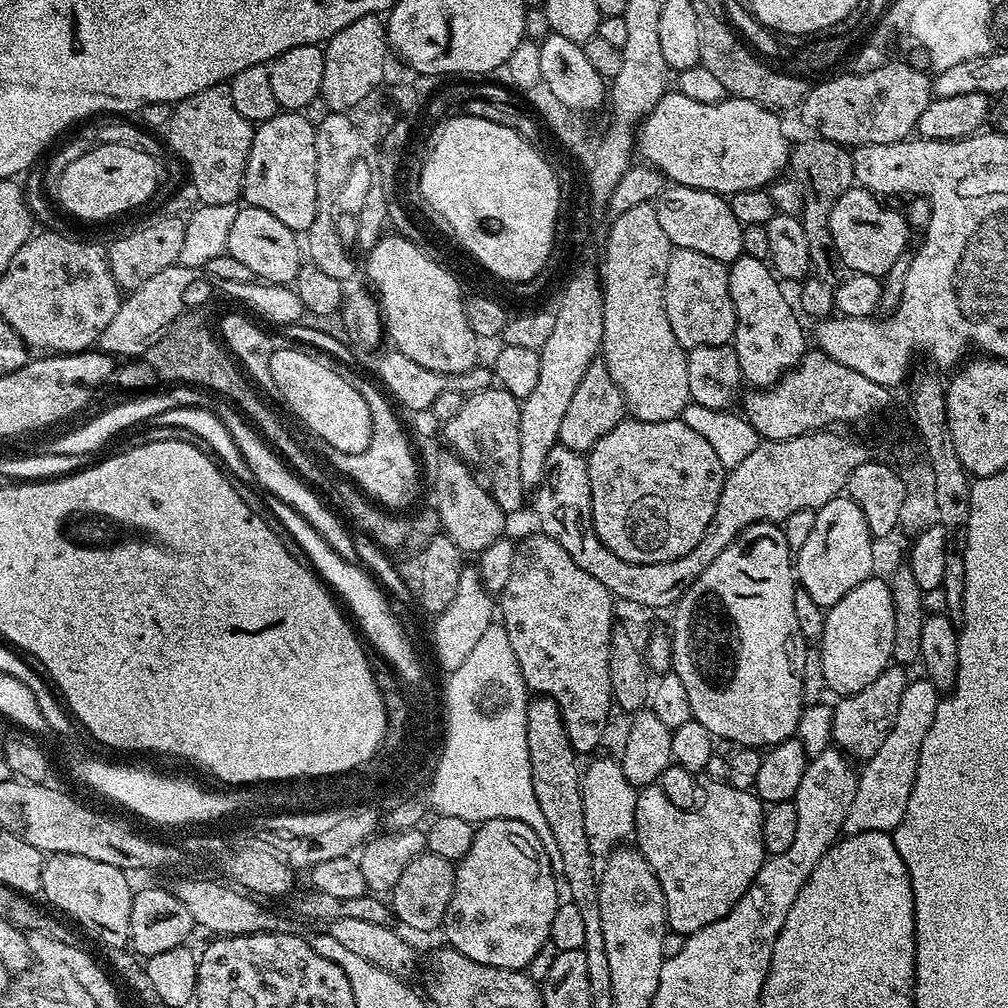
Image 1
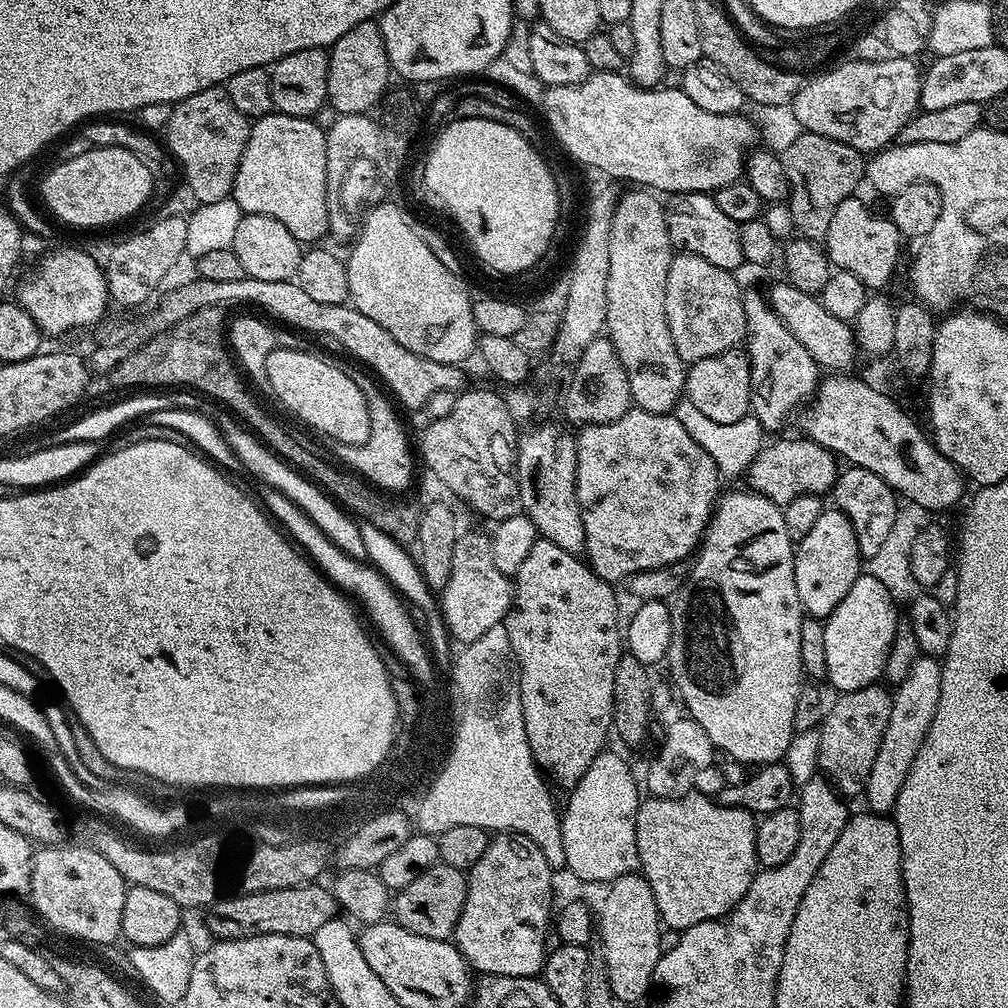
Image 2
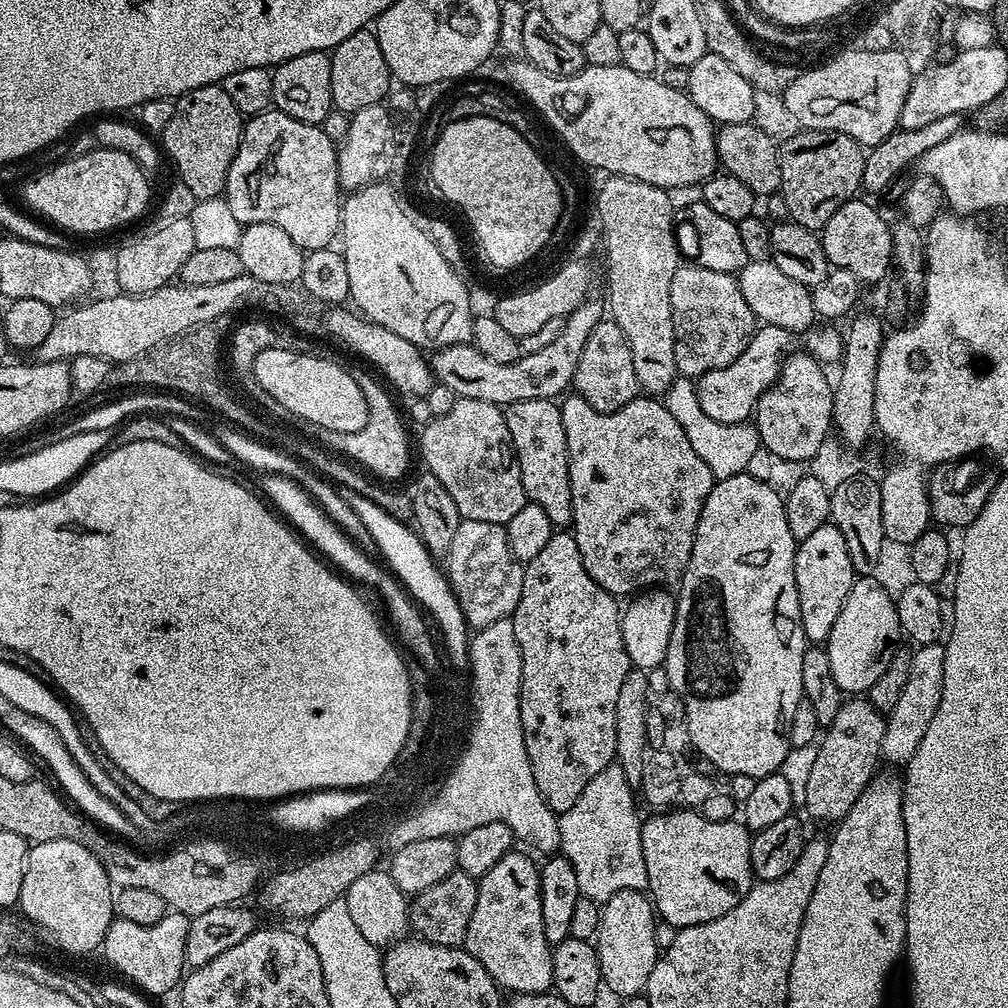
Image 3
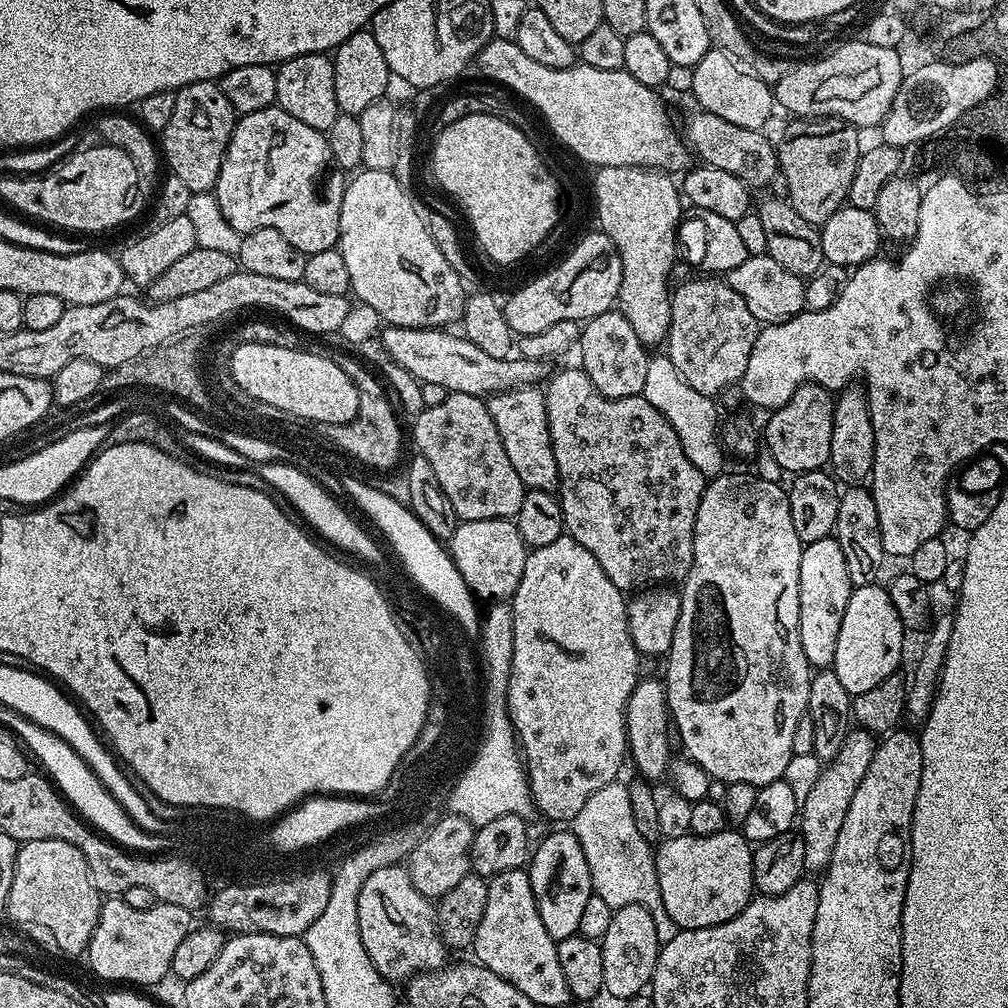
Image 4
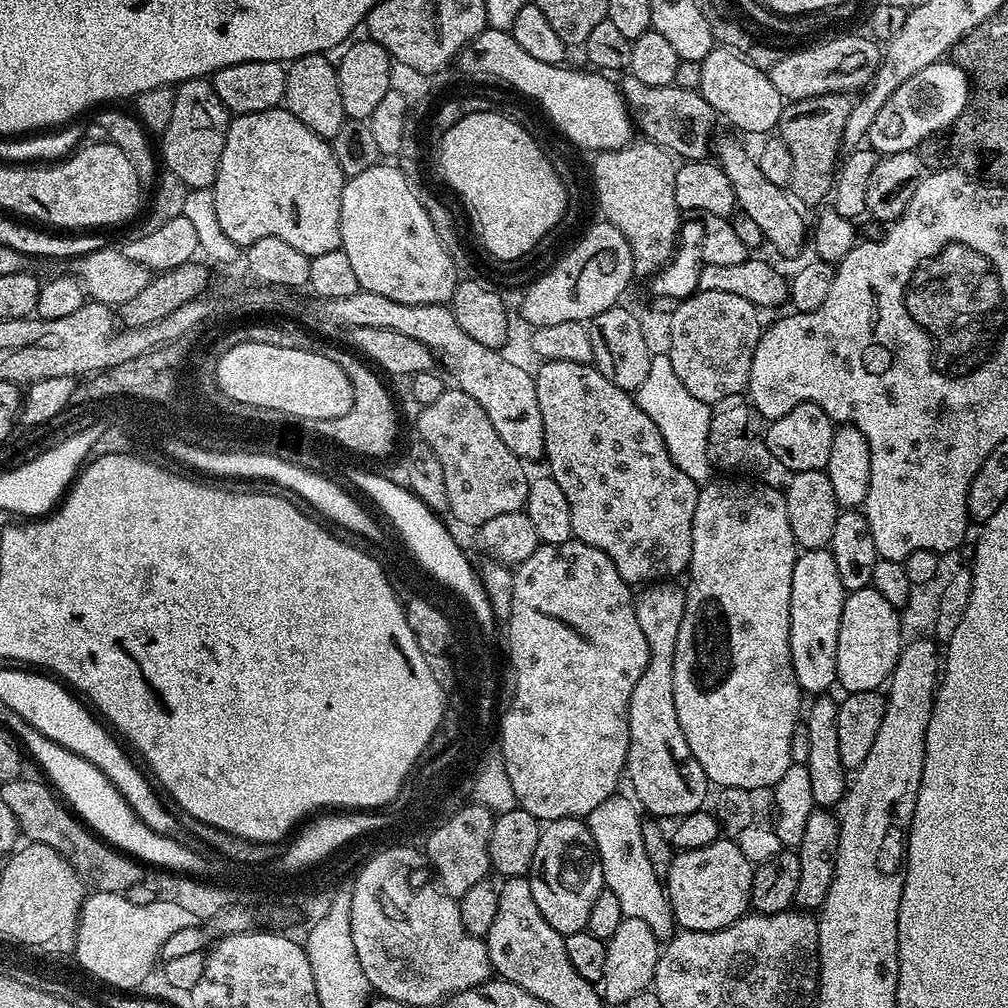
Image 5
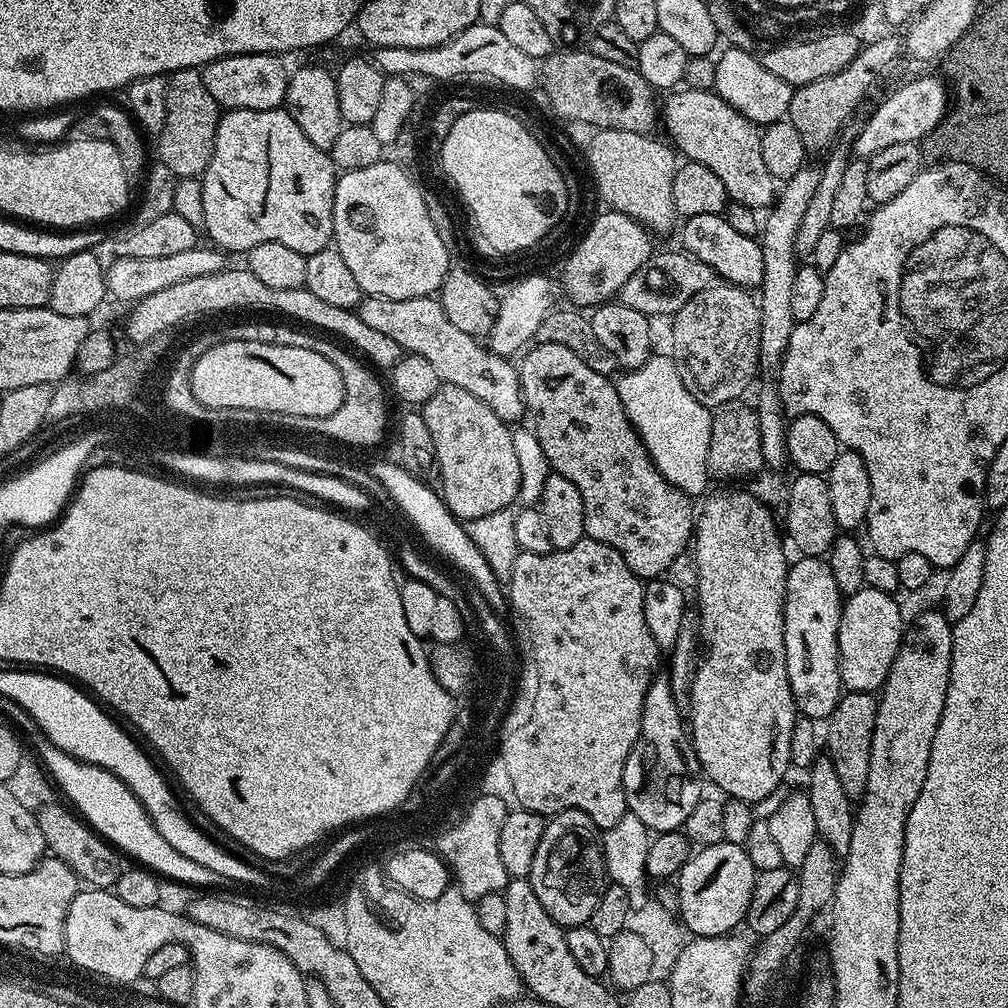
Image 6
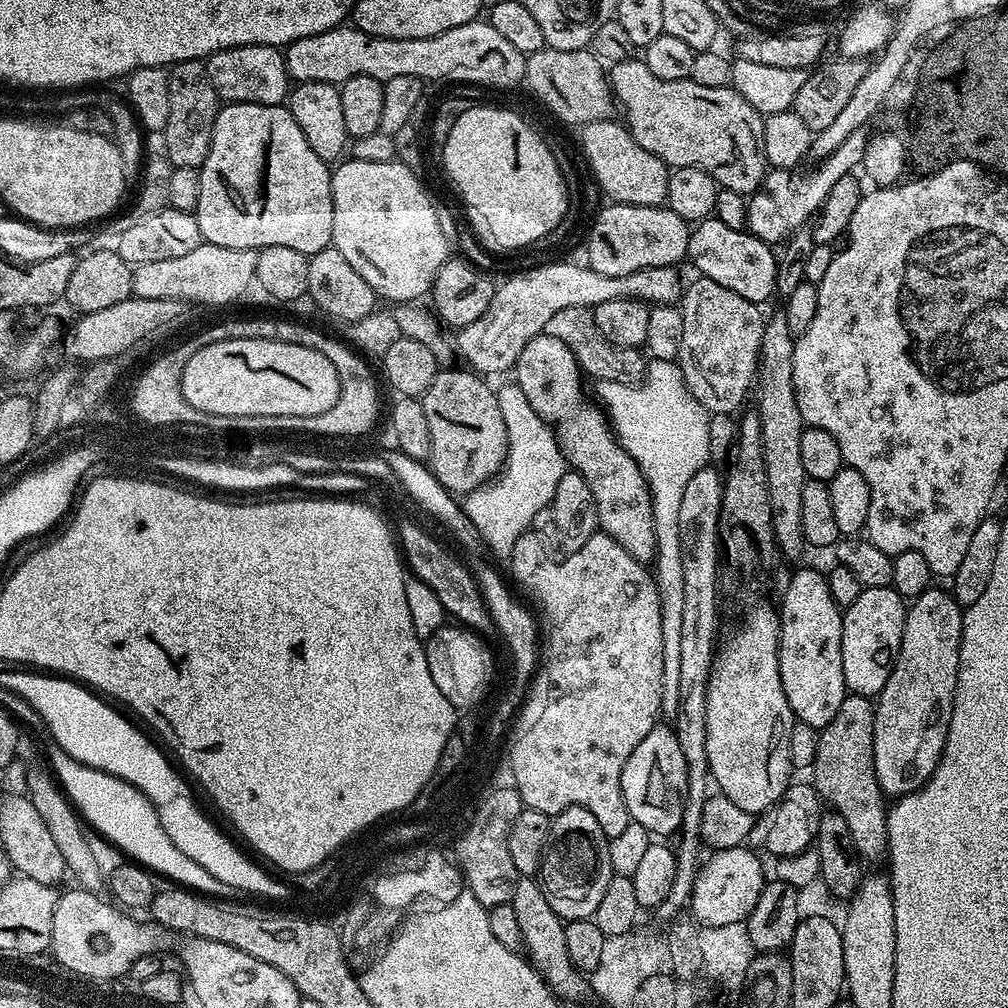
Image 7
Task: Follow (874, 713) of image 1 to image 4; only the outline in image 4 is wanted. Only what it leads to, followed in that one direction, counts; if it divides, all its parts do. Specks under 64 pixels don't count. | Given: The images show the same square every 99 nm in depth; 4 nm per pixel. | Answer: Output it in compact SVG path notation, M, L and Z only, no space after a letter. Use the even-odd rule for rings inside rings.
M849 731L838 754L833 760L827 761L826 766L821 767L819 778L799 805L798 834L804 840L806 850L804 867L809 873L820 874L827 868L834 854L834 842L838 842L838 830L842 830L846 810L850 810L850 798L854 798L854 790L858 790L858 782L862 782L862 774L866 774L874 758L877 743L877 737L871 732Z

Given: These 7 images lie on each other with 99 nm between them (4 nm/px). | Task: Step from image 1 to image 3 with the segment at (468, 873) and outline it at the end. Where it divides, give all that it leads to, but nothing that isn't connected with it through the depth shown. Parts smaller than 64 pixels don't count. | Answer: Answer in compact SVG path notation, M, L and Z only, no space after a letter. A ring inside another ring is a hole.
M519 850L507 852L498 863L490 866L486 874L478 880L478 903L474 906L474 915L470 918L470 926L466 930L466 938L462 945L490 974L490 978L501 989L509 993L546 992L552 988L552 948L546 942L546 934L542 926L542 898L540 897L540 868L528 856Z

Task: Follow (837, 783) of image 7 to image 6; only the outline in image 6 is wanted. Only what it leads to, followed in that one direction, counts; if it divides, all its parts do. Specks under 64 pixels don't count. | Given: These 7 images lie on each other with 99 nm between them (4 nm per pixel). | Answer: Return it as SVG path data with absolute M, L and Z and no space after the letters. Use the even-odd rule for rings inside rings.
M845 691L826 721L826 727L828 727L826 754L834 762L834 774L838 774L846 794L853 798L863 797L866 778L870 778L870 754L877 703L877 697L873 693Z

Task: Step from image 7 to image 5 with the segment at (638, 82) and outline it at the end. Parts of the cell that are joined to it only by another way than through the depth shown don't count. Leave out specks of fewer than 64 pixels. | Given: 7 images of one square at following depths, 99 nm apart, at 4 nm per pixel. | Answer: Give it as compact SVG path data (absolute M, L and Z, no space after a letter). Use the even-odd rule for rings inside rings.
M728 136L720 145L718 144L714 148L714 160L726 174L726 178L730 178L730 186L734 186L737 209L750 214L750 219L760 227L769 245L773 244L784 256L794 255L803 244L806 244L804 216L799 212L801 209L797 201L785 189L774 186L774 182L768 181L762 174L759 159L744 149L742 141Z

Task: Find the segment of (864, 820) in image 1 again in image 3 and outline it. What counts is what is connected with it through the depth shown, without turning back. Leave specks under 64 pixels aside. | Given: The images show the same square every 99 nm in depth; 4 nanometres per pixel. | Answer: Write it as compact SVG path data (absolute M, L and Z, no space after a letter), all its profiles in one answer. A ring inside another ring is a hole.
M922 644L915 651L911 653L910 675L906 677L902 695L894 705L894 710L887 713L884 722L886 734L882 734L880 747L881 757L899 766L907 765L908 760L914 758L914 750L918 750L918 742L922 742L922 734L926 734L926 726L930 726L930 721L934 719L938 702L942 702L942 678L946 662L944 644Z

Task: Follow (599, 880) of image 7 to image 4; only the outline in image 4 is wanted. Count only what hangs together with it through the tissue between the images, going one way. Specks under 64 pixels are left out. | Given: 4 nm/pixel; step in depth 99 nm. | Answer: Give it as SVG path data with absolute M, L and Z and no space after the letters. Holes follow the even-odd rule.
M571 830L552 832L540 845L535 845L526 865L530 886L534 890L534 902L546 926L546 934L552 940L565 940L577 935L582 922L586 902L593 896L590 866L586 866L586 854Z

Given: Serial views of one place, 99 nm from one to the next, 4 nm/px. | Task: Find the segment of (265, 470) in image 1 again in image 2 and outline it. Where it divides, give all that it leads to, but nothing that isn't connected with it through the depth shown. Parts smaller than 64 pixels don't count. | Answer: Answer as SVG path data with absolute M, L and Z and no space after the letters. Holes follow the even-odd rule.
M229 419L225 424L222 424L224 440L232 447L232 452L239 458L241 465L247 471L249 468L261 480L261 485L264 488L273 488L286 494L286 498L290 498L290 502L298 505L316 523L318 530L322 530L322 534L326 534L330 538L330 542L334 542L334 546L338 546L338 550L342 550L347 556L355 560L367 561L368 556L365 543L362 542L360 524L320 485L313 483L308 476L297 471L287 460L281 459L271 448L261 443L247 427L241 426L235 419Z

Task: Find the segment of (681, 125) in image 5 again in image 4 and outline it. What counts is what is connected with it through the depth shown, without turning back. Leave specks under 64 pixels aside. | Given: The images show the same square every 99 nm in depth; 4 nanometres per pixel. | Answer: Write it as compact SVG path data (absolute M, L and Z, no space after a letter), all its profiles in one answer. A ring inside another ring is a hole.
M695 110L684 120L684 128L682 124L682 136L686 141L689 149L693 153L696 152L701 157L703 163L710 166L718 166L718 170L727 170L730 174L734 174L738 178L742 178L742 182L748 185L749 189L756 188L767 189L769 184L778 175L778 148L777 145L769 142L761 129L747 129L744 126L736 126L732 122L726 122L725 118L720 118L716 114L703 110Z

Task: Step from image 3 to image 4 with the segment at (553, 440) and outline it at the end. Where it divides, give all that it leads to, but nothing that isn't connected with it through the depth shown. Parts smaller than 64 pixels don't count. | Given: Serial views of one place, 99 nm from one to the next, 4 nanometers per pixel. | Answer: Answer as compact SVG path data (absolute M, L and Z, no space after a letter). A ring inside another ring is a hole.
M536 386L511 388L508 392L497 392L487 397L486 403L494 418L494 426L498 426L502 446L506 446L506 458L510 458L510 466L514 466L518 478L522 478L525 489L555 493L560 479L558 462L554 462L543 391Z

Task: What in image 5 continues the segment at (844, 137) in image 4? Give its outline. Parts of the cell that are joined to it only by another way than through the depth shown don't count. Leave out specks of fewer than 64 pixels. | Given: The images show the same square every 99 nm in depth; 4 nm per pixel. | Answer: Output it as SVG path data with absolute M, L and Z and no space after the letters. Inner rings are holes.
M831 92L785 103L778 125L779 139L790 146L794 174L790 192L801 205L820 204L834 192L838 165L842 160L842 141L846 118L850 118L853 101L843 92Z

